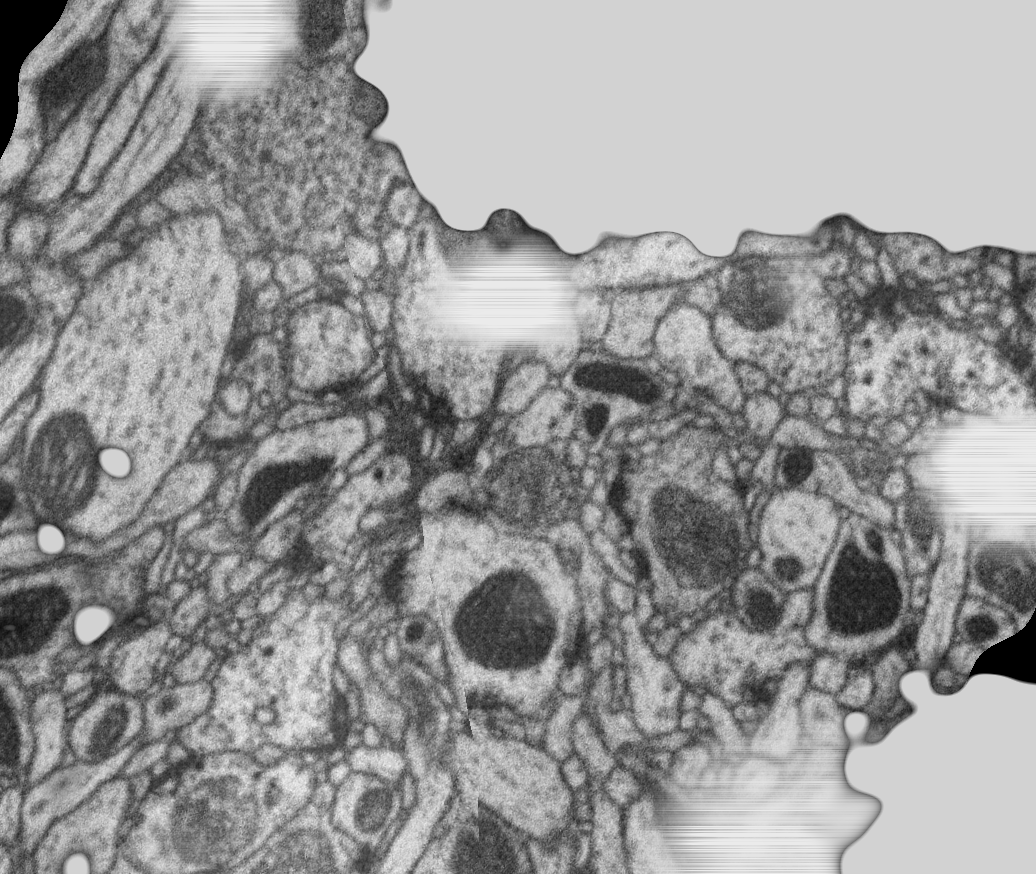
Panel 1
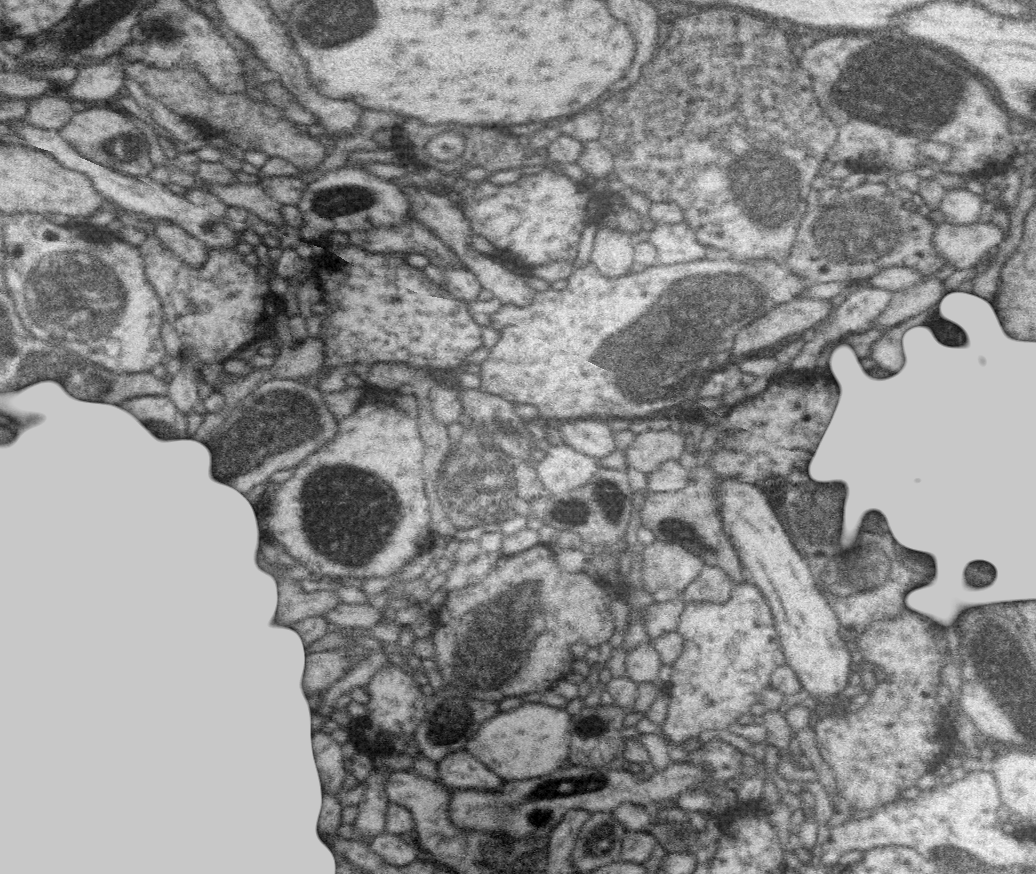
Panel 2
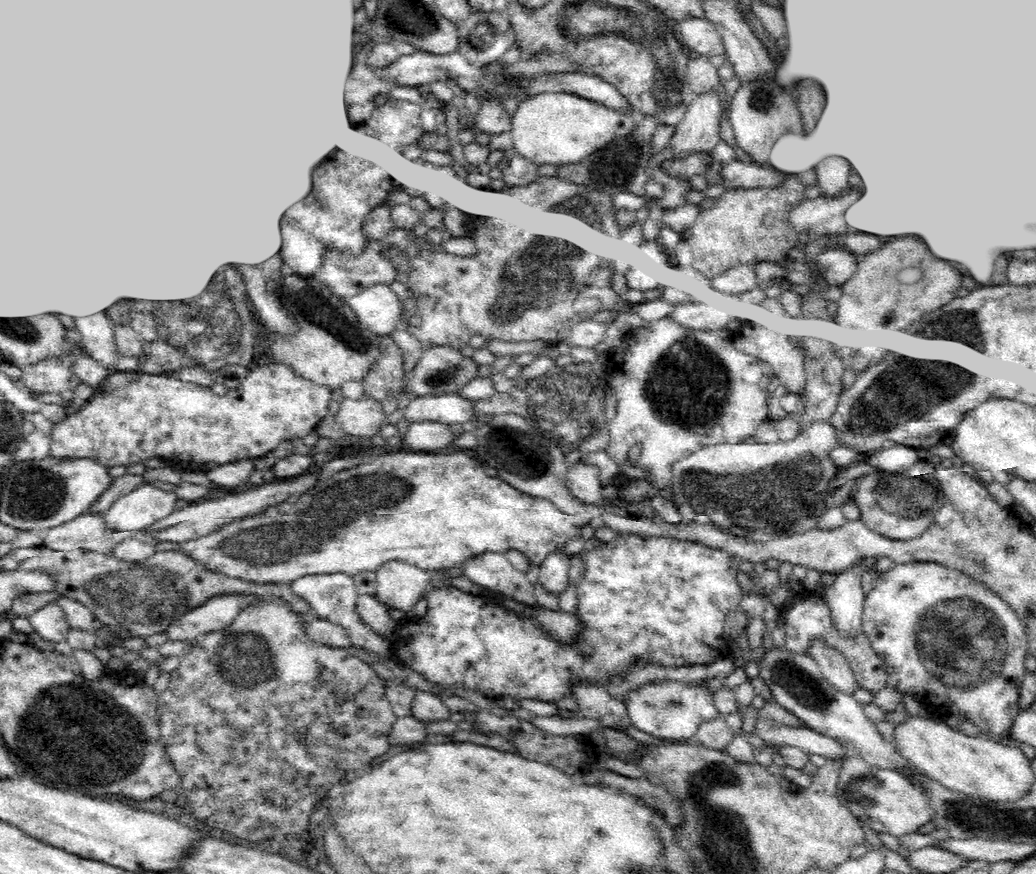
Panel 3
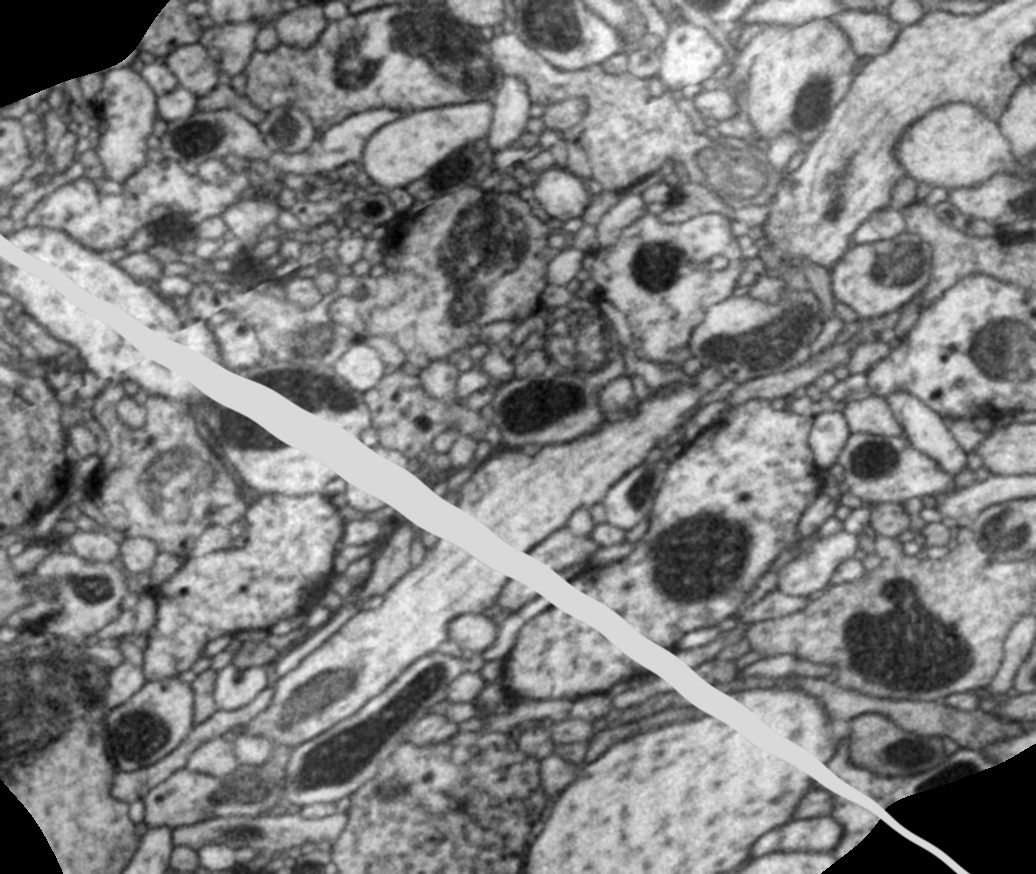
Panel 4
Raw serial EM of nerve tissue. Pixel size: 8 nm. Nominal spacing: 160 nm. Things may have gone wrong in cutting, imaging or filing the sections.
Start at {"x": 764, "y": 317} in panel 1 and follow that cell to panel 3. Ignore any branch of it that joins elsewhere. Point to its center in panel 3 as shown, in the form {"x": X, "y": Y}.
{"x": 330, "y": 214}

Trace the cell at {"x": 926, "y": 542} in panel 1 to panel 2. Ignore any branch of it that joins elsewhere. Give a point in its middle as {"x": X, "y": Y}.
{"x": 599, "y": 844}

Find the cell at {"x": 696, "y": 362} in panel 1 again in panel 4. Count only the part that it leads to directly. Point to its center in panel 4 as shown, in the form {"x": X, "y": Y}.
{"x": 361, "y": 367}

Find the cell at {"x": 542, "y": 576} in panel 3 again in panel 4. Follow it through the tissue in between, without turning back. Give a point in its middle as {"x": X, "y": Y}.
{"x": 627, "y": 501}

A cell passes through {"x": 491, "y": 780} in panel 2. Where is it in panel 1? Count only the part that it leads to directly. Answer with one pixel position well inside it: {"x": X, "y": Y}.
{"x": 739, "y": 664}

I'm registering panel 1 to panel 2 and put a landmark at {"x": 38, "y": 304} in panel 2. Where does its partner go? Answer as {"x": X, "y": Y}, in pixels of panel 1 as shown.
{"x": 215, "y": 859}

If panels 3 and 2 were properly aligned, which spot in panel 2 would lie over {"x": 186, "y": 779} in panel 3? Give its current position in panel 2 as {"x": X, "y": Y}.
{"x": 804, "y": 54}

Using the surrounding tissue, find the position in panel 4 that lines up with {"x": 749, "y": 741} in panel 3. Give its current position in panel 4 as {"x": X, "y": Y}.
{"x": 880, "y": 546}

